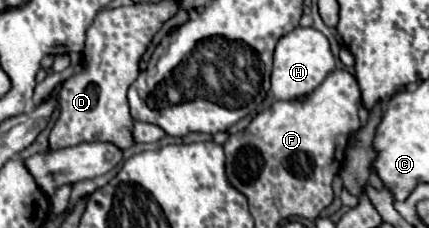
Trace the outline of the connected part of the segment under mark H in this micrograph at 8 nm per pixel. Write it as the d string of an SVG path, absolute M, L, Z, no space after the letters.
M295 27L277 41L273 55L273 75L271 75L271 93L275 99L289 101L311 93L321 81L335 69L335 57L331 53L327 37L315 27Z

